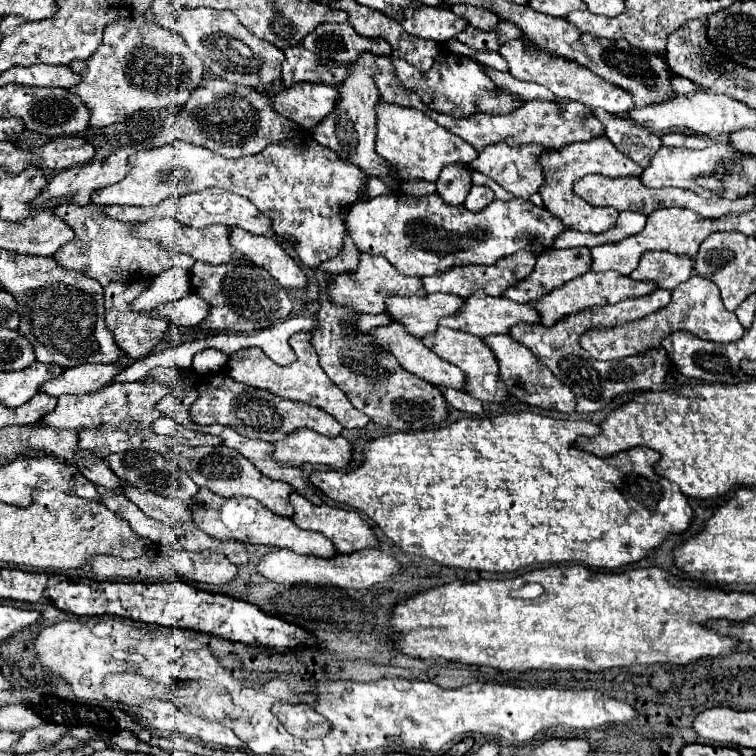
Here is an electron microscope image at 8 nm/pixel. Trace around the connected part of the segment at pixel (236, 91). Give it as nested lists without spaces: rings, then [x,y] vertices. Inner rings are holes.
[[[209,78],[203,80],[201,88],[193,90],[193,96],[189,96],[189,102],[177,114],[167,118],[165,126],[161,128],[161,134],[147,146],[153,148],[175,140],[183,140],[205,146],[227,158],[239,158],[247,154],[257,154],[267,144],[285,138],[289,140],[295,134],[295,130],[297,124],[293,124],[293,120],[281,120],[281,116],[269,108],[265,94],[247,86],[237,86],[219,78]]]

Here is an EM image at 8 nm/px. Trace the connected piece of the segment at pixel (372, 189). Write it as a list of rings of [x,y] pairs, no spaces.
[[[369,178],[369,184],[367,184],[367,194],[369,194],[369,198],[387,196],[387,194],[393,194],[393,192],[395,192],[395,190],[389,190],[389,184],[385,184],[383,180]]]

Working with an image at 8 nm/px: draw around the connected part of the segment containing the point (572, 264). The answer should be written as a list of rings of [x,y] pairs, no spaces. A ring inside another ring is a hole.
[[[549,248],[541,256],[537,256],[535,270],[525,280],[519,280],[513,288],[507,288],[503,296],[525,304],[585,274],[589,268],[591,268],[589,248],[569,248],[569,250]]]

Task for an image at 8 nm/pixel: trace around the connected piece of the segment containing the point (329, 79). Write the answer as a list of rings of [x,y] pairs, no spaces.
[[[291,46],[285,50],[283,60],[283,82],[285,86],[295,82],[317,82],[317,84],[329,84],[335,86],[347,76],[347,66],[337,64],[333,68],[327,68],[319,62],[313,52],[305,50],[303,46]]]

